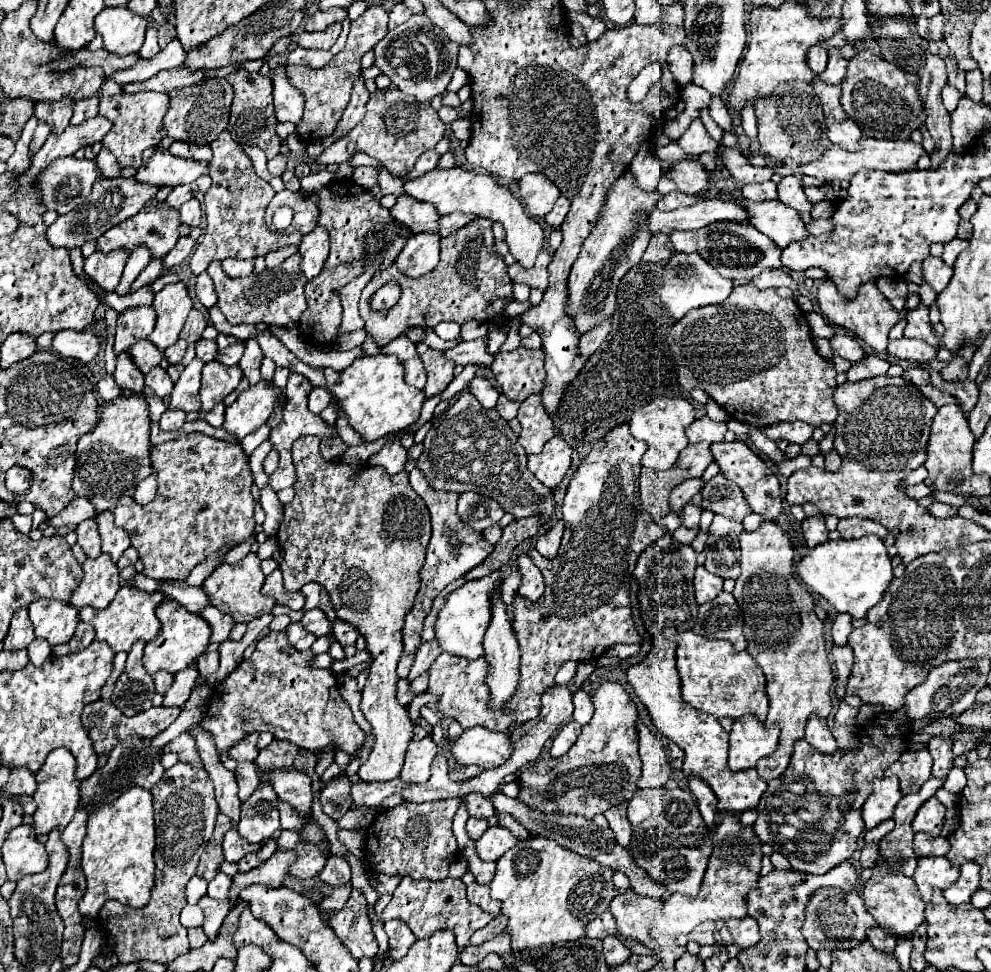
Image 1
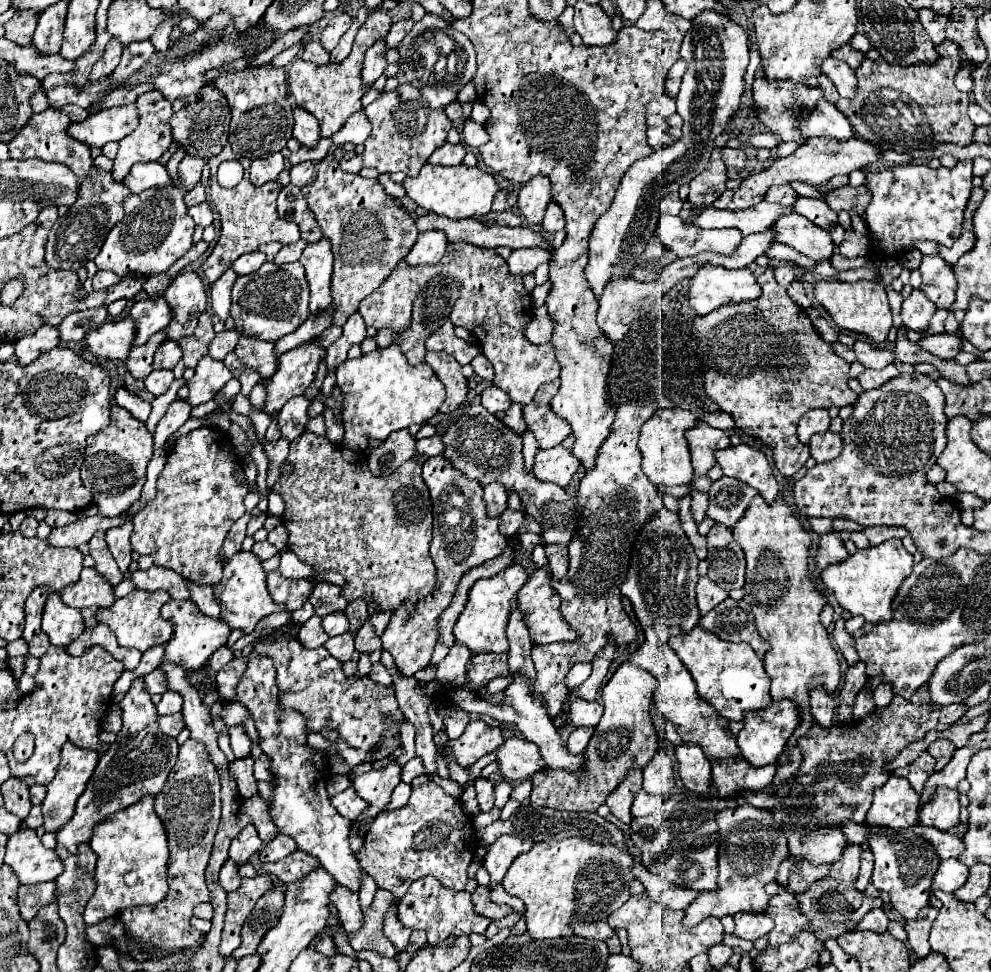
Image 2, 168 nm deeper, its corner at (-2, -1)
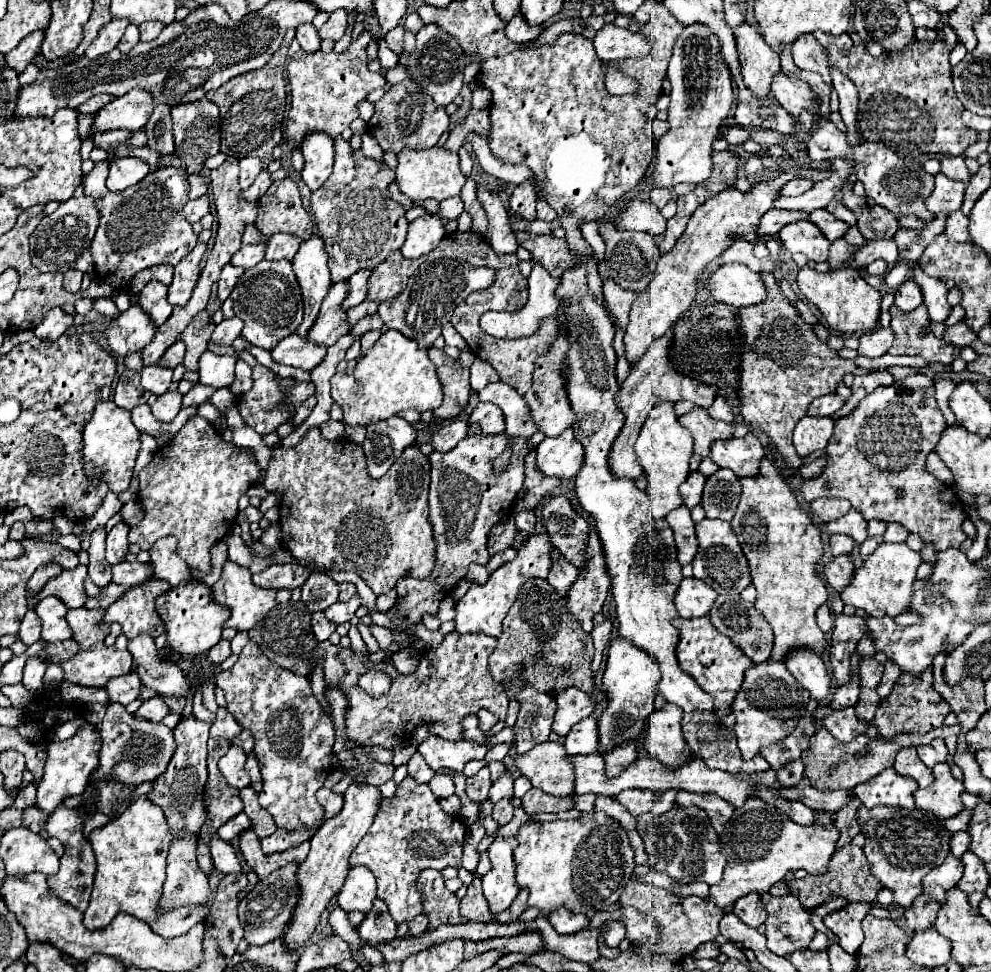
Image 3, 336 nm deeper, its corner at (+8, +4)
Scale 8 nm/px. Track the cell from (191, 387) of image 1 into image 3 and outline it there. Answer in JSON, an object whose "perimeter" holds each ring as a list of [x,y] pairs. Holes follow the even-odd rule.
{"perimeter":[[[206,351],[200,357],[200,383],[212,385],[216,389],[228,387],[234,381],[234,365],[236,365],[234,355],[216,355],[212,351]]]}

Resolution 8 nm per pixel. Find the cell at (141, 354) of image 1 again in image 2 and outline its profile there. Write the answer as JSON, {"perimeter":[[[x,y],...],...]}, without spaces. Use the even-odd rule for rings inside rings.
{"perimeter":[[[166,340],[166,344],[160,344],[158,346],[158,352],[154,354],[154,368],[164,368],[164,370],[172,370],[178,360],[182,358],[182,350],[176,342],[170,342]]]}

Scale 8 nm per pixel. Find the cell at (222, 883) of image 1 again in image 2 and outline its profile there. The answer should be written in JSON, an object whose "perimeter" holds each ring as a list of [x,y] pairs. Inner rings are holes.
{"perimeter":[[[228,860],[222,870],[220,870],[220,888],[224,892],[236,892],[240,888],[240,876],[238,876],[238,866],[234,864],[234,860]]]}

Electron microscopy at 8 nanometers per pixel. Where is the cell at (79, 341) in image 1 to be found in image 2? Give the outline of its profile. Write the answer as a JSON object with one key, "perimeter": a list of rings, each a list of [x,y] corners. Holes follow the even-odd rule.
{"perimeter":[[[124,318],[120,322],[106,322],[98,330],[92,330],[82,344],[98,358],[124,360],[130,352],[134,338],[134,322]]]}

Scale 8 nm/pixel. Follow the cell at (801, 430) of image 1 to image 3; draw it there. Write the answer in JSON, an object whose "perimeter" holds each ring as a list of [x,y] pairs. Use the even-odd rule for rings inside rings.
{"perimeter":[[[836,393],[824,395],[824,397],[812,401],[812,405],[810,405],[810,409],[808,409],[808,415],[832,415],[832,413],[836,413],[838,409],[842,409],[844,403],[846,403],[846,401],[840,399]]]}

